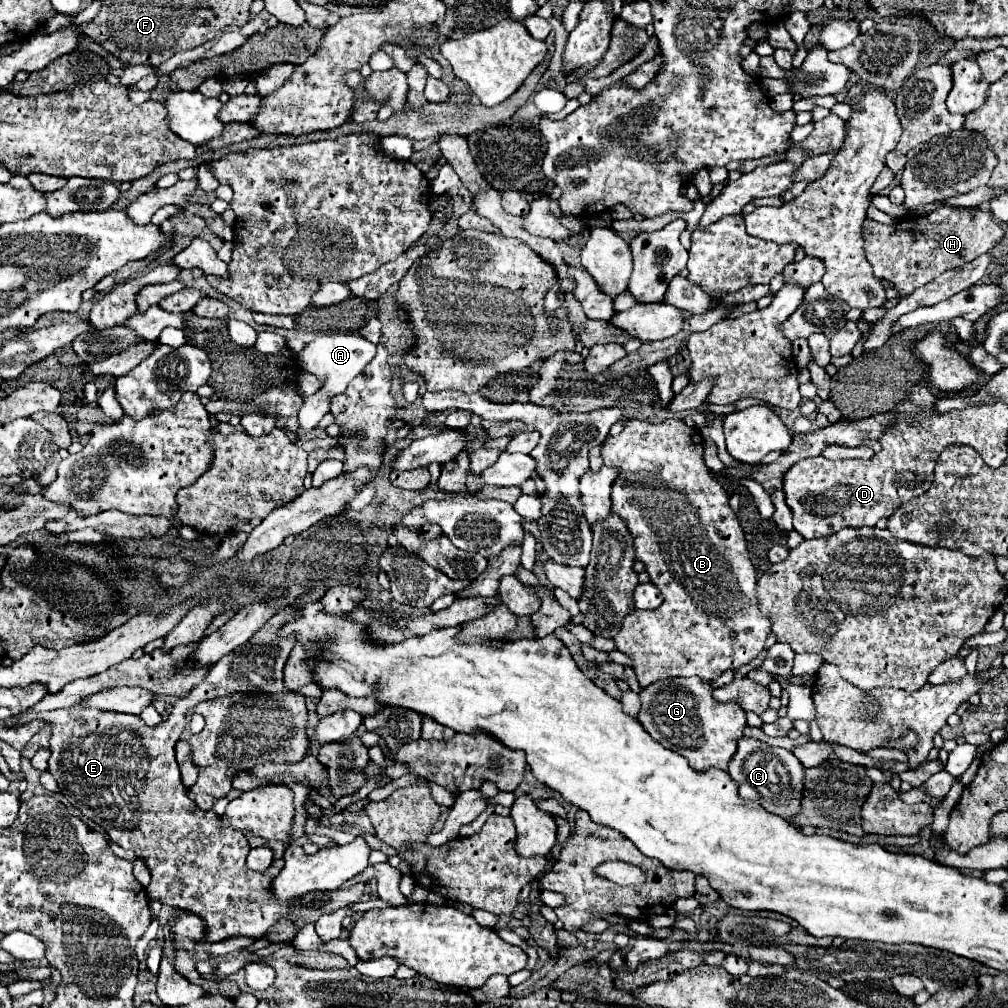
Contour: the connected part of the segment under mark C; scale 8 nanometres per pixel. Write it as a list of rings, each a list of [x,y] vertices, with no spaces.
[[[742,736],[738,740],[738,750],[734,752],[734,758],[728,764],[728,774],[738,782],[738,794],[742,798],[756,800],[760,802],[762,808],[782,818],[798,814],[802,798],[804,766],[802,762],[796,760],[796,756],[790,750]]]

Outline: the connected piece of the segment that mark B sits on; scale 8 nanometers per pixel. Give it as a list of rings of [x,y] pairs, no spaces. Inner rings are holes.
[[[674,418],[664,422],[628,420],[618,436],[608,436],[604,440],[604,464],[622,470],[612,488],[612,510],[626,520],[630,534],[634,534],[636,558],[646,564],[650,580],[664,594],[660,608],[634,610],[624,618],[620,632],[612,638],[616,648],[634,662],[640,686],[666,676],[700,676],[704,680],[716,680],[726,670],[736,670],[754,662],[772,632],[772,620],[758,610],[756,568],[748,556],[742,526],[730,510],[730,494],[710,476],[702,452],[702,436],[690,434],[690,426]],[[666,488],[674,492],[702,492],[704,502],[688,500],[684,494],[666,494]]]

